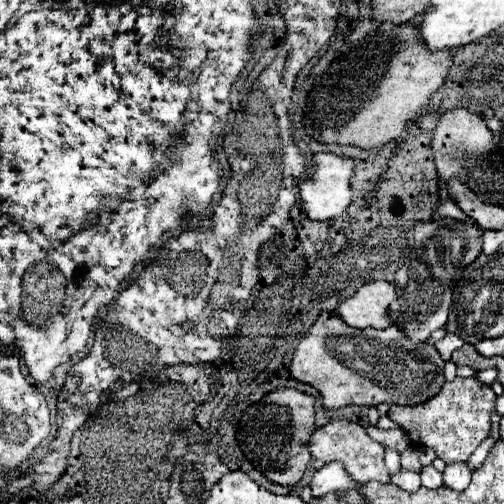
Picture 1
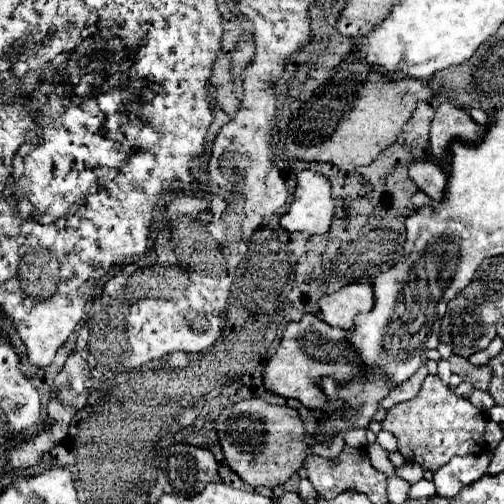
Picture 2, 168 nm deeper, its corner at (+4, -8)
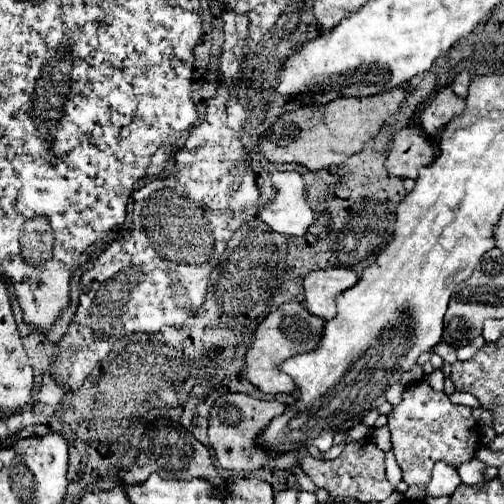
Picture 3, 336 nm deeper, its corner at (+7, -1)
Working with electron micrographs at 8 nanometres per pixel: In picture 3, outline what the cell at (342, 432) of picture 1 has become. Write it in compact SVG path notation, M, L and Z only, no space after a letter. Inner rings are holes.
M355 441L355 443L347 443L343 453L331 461L315 459L307 453L301 459L301 469L309 475L309 479L317 487L327 489L331 497L351 497L351 499L357 499L359 503L371 503L371 501L381 503L395 491L395 487L385 477L383 461L385 461L385 453L375 443Z

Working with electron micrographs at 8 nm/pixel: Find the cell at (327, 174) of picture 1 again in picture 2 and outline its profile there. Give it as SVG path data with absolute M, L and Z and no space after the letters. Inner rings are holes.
M302 170L296 172L294 200L286 214L282 214L280 224L288 232L324 234L330 228L334 216L334 200L330 196L330 184L324 176Z

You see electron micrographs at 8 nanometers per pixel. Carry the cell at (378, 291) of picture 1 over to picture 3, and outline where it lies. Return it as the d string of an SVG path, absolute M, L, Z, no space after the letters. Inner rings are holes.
M319 269L305 277L305 307L309 313L329 321L337 315L335 299L343 291L351 289L359 281L359 275L351 269Z

